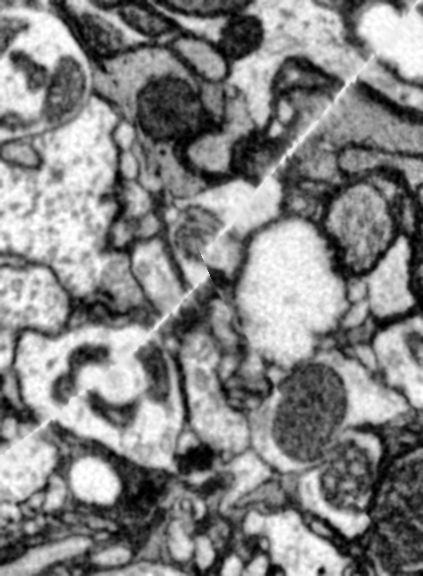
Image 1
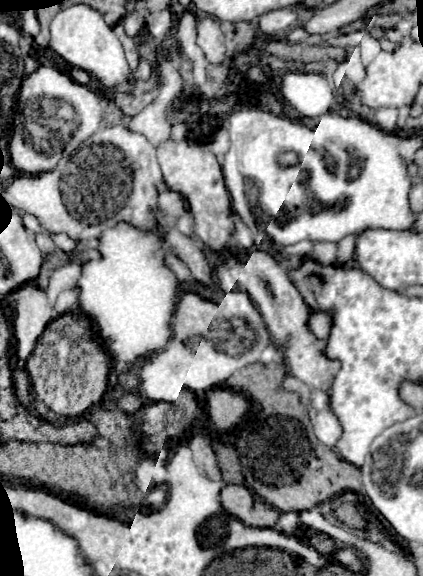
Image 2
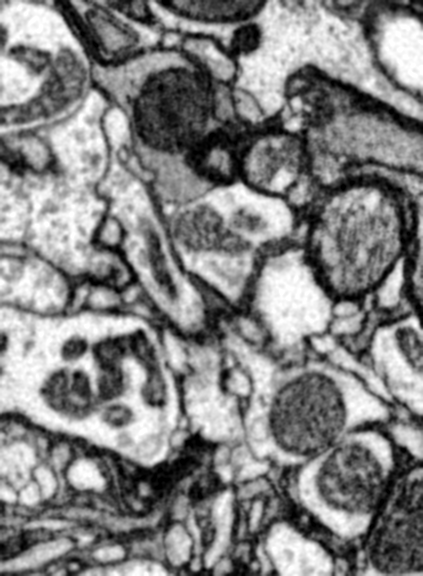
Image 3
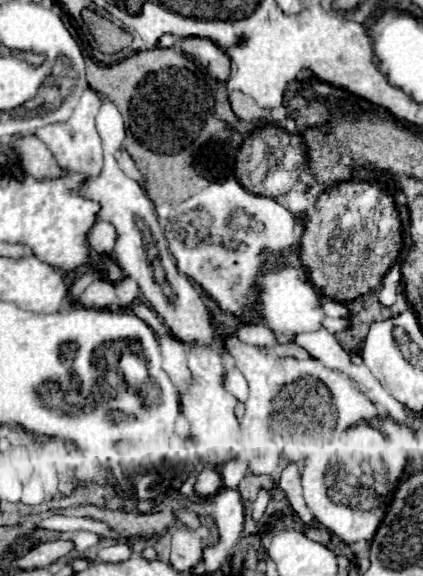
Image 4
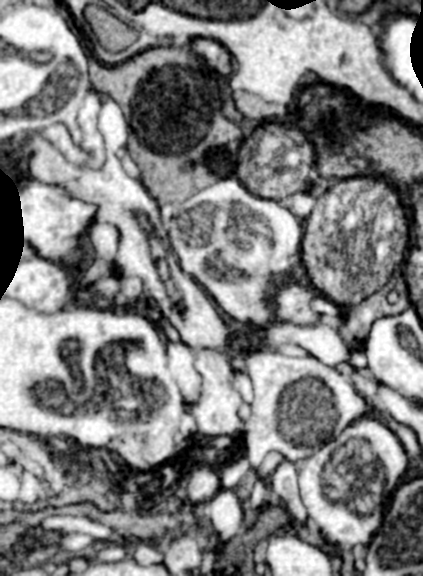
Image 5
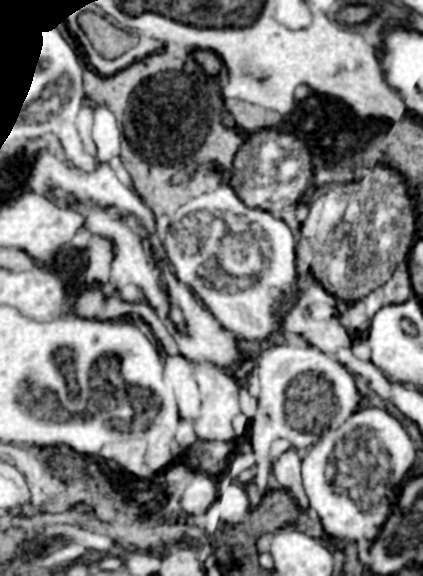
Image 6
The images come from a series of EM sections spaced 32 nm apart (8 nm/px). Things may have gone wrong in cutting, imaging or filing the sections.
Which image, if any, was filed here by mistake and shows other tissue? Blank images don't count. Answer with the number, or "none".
none

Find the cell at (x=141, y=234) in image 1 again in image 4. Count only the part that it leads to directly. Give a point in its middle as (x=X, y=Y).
(x=104, y=237)

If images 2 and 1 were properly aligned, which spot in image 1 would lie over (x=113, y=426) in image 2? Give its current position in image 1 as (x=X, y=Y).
(x=321, y=162)

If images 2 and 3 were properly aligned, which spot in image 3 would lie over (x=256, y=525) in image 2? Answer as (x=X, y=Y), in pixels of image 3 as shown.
(x=203, y=40)

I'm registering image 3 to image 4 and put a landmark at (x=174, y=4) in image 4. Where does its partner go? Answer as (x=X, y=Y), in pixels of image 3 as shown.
(x=178, y=3)

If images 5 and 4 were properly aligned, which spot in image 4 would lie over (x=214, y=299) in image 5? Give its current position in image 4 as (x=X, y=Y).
(x=210, y=300)

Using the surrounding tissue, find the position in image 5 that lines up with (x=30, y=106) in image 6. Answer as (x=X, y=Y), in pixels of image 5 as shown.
(x=34, y=97)

